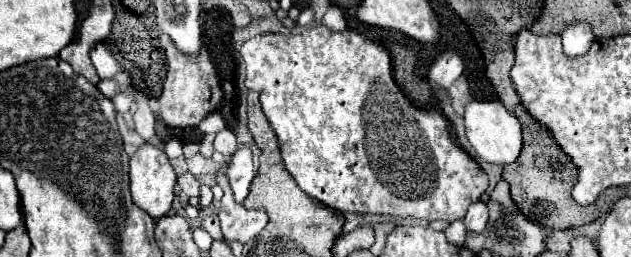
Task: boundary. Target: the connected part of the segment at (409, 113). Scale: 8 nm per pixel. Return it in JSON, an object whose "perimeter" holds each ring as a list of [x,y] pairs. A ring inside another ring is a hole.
{"perimeter":[[[323,24],[309,28],[303,34],[289,34],[289,36],[285,36],[285,34],[261,34],[261,36],[249,38],[243,44],[241,56],[247,64],[245,86],[249,90],[257,90],[261,94],[261,106],[263,106],[265,116],[271,120],[271,126],[279,138],[285,168],[295,178],[295,182],[303,188],[303,192],[307,192],[311,198],[319,200],[321,204],[335,208],[339,212],[371,212],[371,214],[391,214],[391,216],[399,216],[399,218],[419,218],[419,220],[427,220],[427,222],[431,222],[431,220],[455,222],[459,218],[465,218],[467,208],[473,202],[481,200],[483,192],[487,190],[485,172],[479,168],[479,164],[463,148],[459,148],[451,140],[449,130],[447,130],[447,118],[435,110],[429,110],[429,112],[419,110],[409,100],[397,100],[397,92],[401,88],[395,84],[395,80],[391,76],[391,60],[389,60],[387,50],[383,46],[371,42],[363,34],[357,34],[353,30],[331,32]]]}

